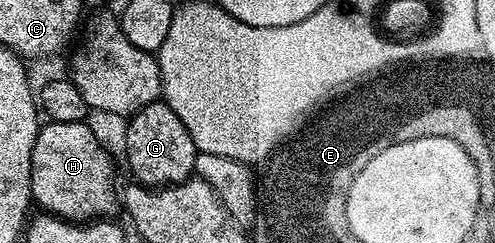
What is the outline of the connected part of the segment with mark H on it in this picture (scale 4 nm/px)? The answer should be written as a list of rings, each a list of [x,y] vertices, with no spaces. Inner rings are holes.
[[[46,122],[38,130],[31,153],[32,202],[36,206],[38,203],[42,212],[74,223],[112,216],[113,206],[119,203],[119,187],[117,191],[113,184],[113,163],[87,124]]]

